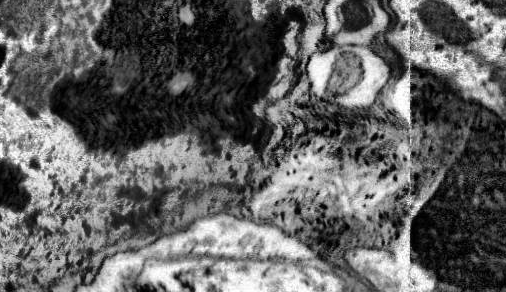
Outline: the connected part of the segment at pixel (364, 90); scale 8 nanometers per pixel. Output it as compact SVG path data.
M332 46L316 52L308 62L312 94L342 108L368 108L390 78L390 66L368 46Z

